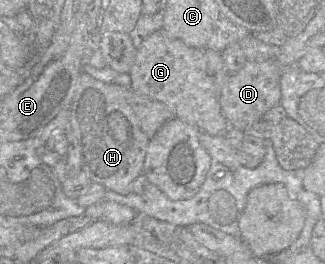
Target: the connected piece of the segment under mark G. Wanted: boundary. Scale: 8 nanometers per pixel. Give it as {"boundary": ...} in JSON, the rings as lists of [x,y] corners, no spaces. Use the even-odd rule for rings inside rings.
{"boundary":[[[160,29],[149,35],[137,49],[128,74],[130,88],[135,93],[164,103],[174,118],[190,123],[200,132],[225,135],[230,127],[221,112],[218,89],[207,74],[205,49],[190,47]]]}

